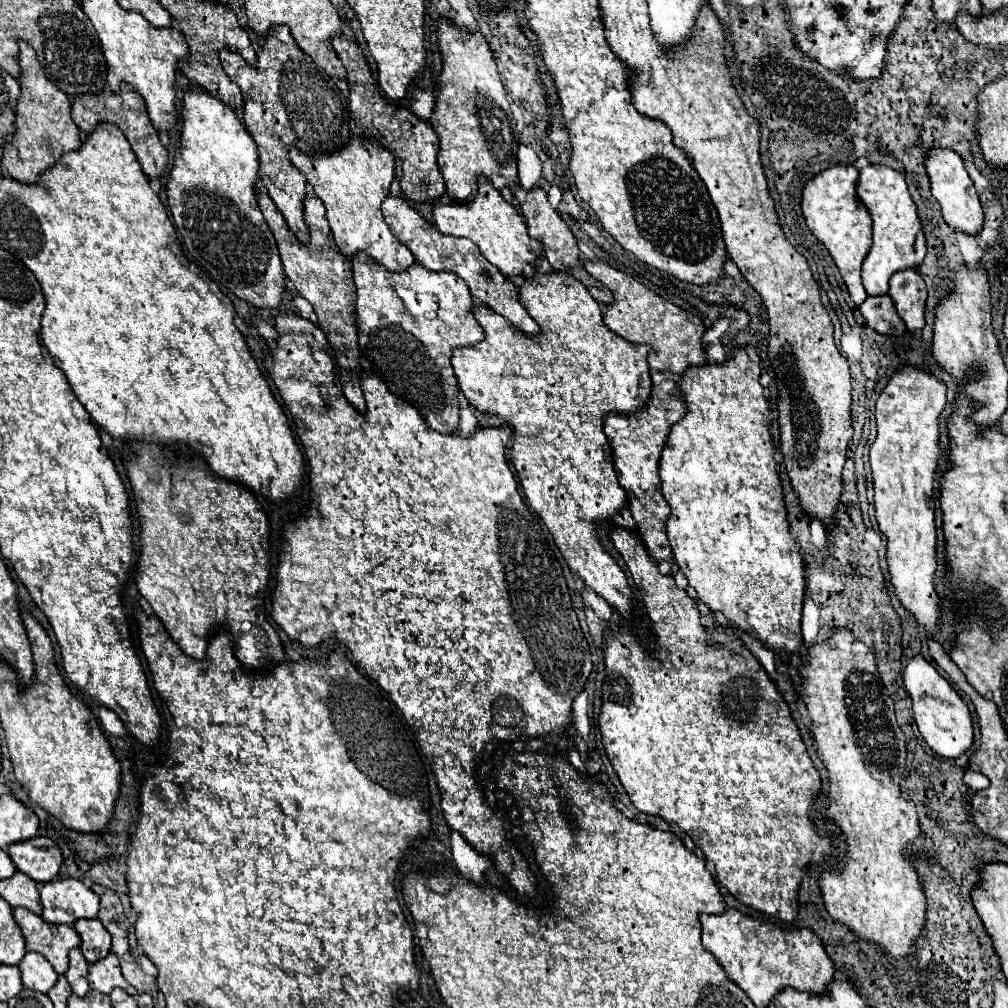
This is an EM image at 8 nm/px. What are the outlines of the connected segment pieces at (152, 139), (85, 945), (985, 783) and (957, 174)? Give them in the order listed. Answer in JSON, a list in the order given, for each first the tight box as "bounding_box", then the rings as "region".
[{"bounding_box":[72,84,168,178],"region":[[[128,84],[120,86],[120,92],[100,92],[96,96],[88,94],[88,96],[78,96],[72,102],[72,120],[76,122],[76,126],[84,132],[90,134],[98,122],[112,122],[116,124],[124,136],[128,138],[144,174],[148,178],[160,178],[164,174],[164,166],[168,162],[168,152],[162,146],[156,128],[152,126],[148,114],[146,114],[146,104],[142,100],[142,96]]]},{"bounding_box":[74,920,110,964],"region":[[[78,920],[74,924],[76,932],[82,938],[80,950],[84,954],[84,958],[92,964],[96,960],[100,960],[102,956],[108,956],[110,952],[110,934],[108,930],[102,926],[100,920]]]},{"bounding_box":[964,770,990,790],"region":[[[972,770],[966,772],[964,782],[966,782],[972,790],[984,790],[984,788],[990,786],[990,780],[988,780],[984,774],[978,774],[978,772],[972,772]]]},{"bounding_box":[924,148,984,236],"region":[[[930,148],[928,156],[924,160],[924,166],[930,176],[932,196],[938,200],[942,218],[946,220],[946,224],[952,226],[954,230],[962,230],[970,236],[978,234],[978,230],[982,228],[982,222],[984,222],[984,214],[982,214],[982,206],[980,206],[976,188],[962,164],[962,158],[954,150],[948,150],[948,148]]]}]

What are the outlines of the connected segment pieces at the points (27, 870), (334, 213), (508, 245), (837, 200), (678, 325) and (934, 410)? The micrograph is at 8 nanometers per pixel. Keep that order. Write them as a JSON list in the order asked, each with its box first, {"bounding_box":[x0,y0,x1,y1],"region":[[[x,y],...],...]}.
[{"bounding_box":[8,836,62,884],"region":[[[44,836],[16,842],[8,848],[8,852],[20,872],[42,884],[50,882],[62,864],[62,852],[58,844]]]},{"bounding_box":[290,138,414,272],"region":[[[352,138],[340,152],[328,152],[328,156],[302,156],[302,152],[292,148],[290,160],[324,202],[332,238],[346,258],[364,250],[392,272],[402,272],[414,264],[412,252],[396,240],[380,210],[382,200],[390,194],[390,182],[394,178],[394,158],[386,148],[370,138]]]},{"bounding_box":[432,176,542,276],"region":[[[484,176],[478,178],[478,194],[470,202],[436,202],[432,208],[434,226],[442,234],[470,238],[482,252],[482,256],[494,264],[504,276],[522,274],[522,266],[534,262],[542,254],[542,244],[528,236],[524,218],[516,212],[512,204],[508,204],[500,192],[492,186],[492,182]]]},{"bounding_box":[800,166,872,306],"region":[[[832,166],[804,184],[800,206],[808,230],[828,248],[850,292],[850,298],[856,306],[860,306],[868,298],[860,280],[860,266],[872,244],[872,220],[866,206],[856,196],[856,180],[858,170],[854,166]]]},{"bounding_box":[584,258,706,374],"region":[[[584,258],[584,268],[588,274],[592,274],[596,280],[600,280],[612,292],[614,302],[608,304],[602,314],[604,324],[628,342],[648,344],[652,348],[652,352],[648,356],[648,364],[652,370],[658,370],[658,372],[670,370],[674,374],[682,374],[688,366],[706,364],[706,356],[704,356],[704,348],[702,348],[702,334],[706,328],[698,316],[688,314],[680,306],[664,300],[648,286],[634,280],[630,274],[616,270],[614,266],[610,266],[602,260]]]},{"bounding_box":[870,366,946,632],"region":[[[902,366],[892,378],[888,380],[886,388],[882,390],[876,402],[876,422],[878,422],[878,436],[870,448],[870,464],[872,464],[872,478],[874,478],[874,508],[876,508],[876,522],[880,532],[886,536],[886,556],[888,556],[888,570],[892,576],[892,586],[896,596],[908,608],[920,626],[928,632],[936,630],[938,620],[938,596],[934,590],[934,572],[936,572],[936,526],[934,526],[934,500],[932,500],[932,484],[934,474],[938,468],[938,416],[946,404],[946,386],[934,374],[924,372],[916,366]]]}]

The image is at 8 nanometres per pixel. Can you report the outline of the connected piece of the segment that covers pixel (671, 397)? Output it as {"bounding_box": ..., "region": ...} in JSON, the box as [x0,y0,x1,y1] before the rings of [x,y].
{"bounding_box":[604,380,686,564],"region":[[[664,380],[658,386],[652,386],[652,394],[648,398],[648,404],[634,412],[634,414],[608,414],[604,420],[604,434],[612,446],[612,458],[614,468],[618,472],[618,482],[624,486],[628,494],[628,510],[636,520],[636,528],[640,538],[646,544],[646,550],[650,558],[660,564],[672,556],[670,544],[666,540],[666,520],[670,516],[670,506],[666,504],[662,492],[660,492],[660,478],[658,478],[658,462],[660,452],[666,444],[668,432],[674,422],[684,418],[686,404],[680,398],[680,390],[676,382]]]}

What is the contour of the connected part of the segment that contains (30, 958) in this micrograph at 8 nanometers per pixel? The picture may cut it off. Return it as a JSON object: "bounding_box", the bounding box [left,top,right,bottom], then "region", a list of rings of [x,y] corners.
{"bounding_box":[18,952,58,994],"region":[[[26,952],[26,956],[20,960],[18,968],[22,972],[24,988],[36,990],[36,992],[46,994],[58,980],[58,974],[54,972],[54,968],[38,952]]]}

